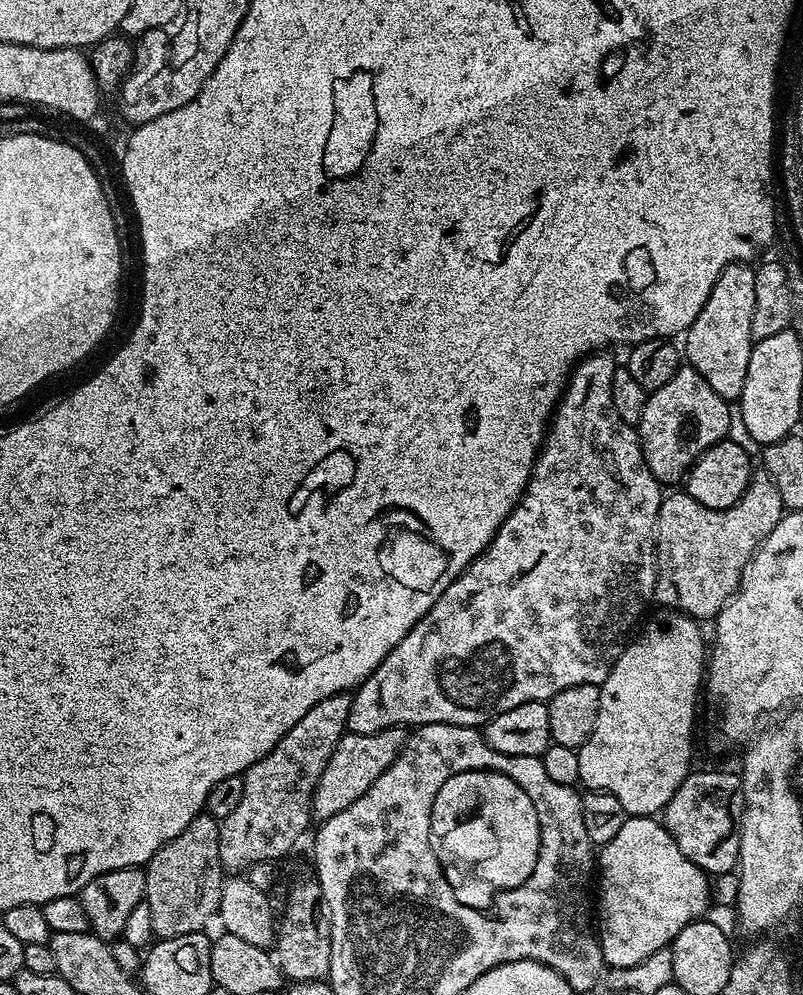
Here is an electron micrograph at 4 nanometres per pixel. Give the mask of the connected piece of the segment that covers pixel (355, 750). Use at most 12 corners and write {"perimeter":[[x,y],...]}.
{"perimeter":[[404,728],[348,732],[312,796],[313,821],[358,802],[398,758]]}

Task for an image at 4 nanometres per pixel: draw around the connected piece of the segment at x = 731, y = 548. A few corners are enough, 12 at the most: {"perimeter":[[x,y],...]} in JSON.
{"perimeter":[[753,471],[733,508],[672,490],[656,523],[655,603],[715,617],[786,515]]}

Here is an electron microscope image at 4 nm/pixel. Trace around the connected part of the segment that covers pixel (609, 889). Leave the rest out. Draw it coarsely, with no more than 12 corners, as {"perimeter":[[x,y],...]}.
{"perimeter":[[629,816],[598,852],[609,969],[707,913],[708,873],[663,823]]}

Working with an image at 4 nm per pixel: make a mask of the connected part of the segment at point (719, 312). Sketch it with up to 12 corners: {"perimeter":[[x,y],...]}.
{"perimeter":[[756,268],[718,274],[683,337],[714,394],[739,401],[753,339]]}

